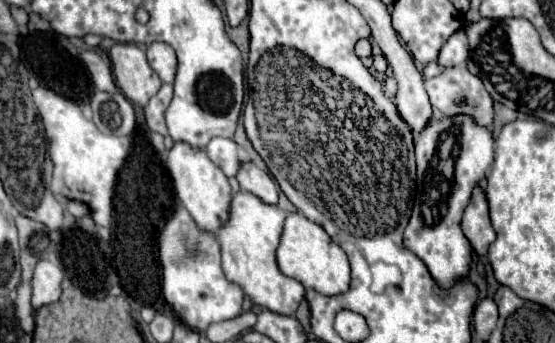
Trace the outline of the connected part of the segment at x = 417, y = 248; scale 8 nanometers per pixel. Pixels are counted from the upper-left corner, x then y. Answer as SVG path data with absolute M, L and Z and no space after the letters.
M460 113L460 117L432 117L416 135L416 199L404 233L404 245L426 263L440 287L452 287L458 279L468 275L472 247L460 229L460 219L474 187L486 177L492 161L492 131L476 125L476 121L472 121L472 117L464 117L464 113Z

